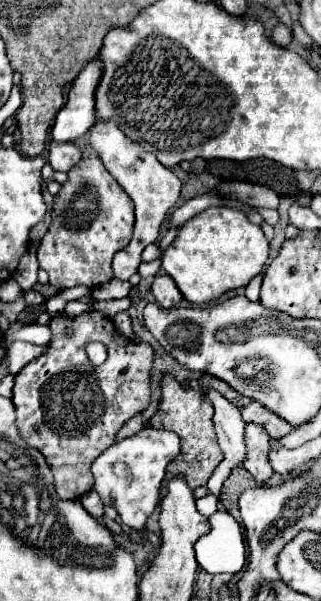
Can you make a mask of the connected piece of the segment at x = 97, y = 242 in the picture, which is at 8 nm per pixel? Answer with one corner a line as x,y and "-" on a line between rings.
98,156
82,158
82,162
78,162
68,172
68,180
62,184
60,192
54,196
52,224
38,246
40,268
48,272
50,284
54,286
74,288
82,284
86,288
96,288
114,278
112,258
116,252
128,246
128,242
132,240
132,228
134,228
134,206
128,194
124,192
124,188
110,176
110,172
104,168

